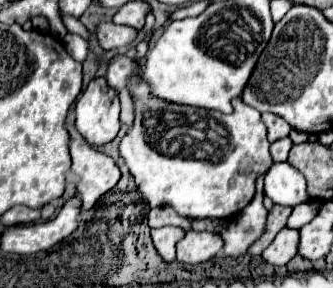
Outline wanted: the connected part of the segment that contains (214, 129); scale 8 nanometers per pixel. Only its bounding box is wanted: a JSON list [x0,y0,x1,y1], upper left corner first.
[105,55,271,219]

